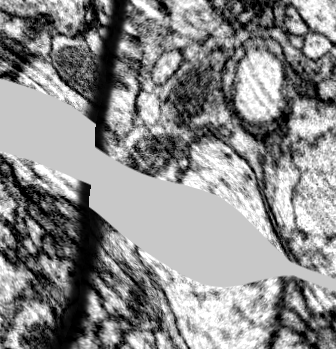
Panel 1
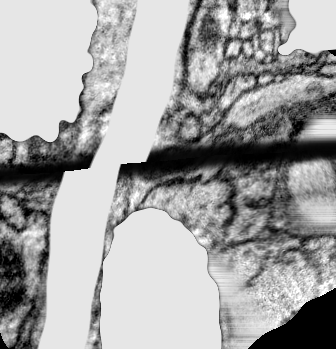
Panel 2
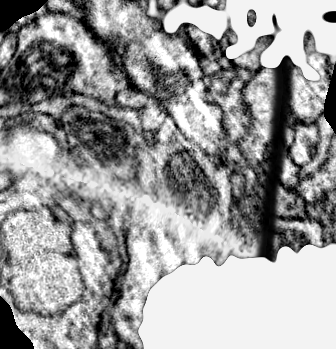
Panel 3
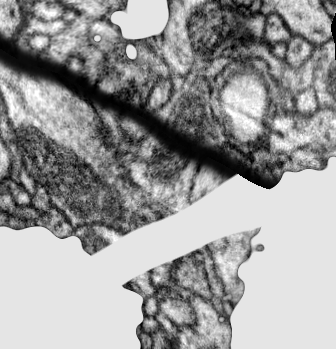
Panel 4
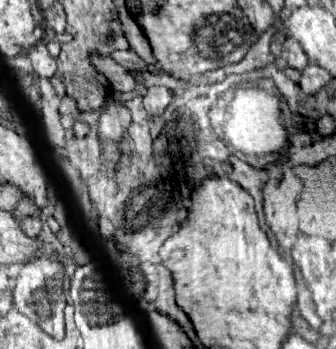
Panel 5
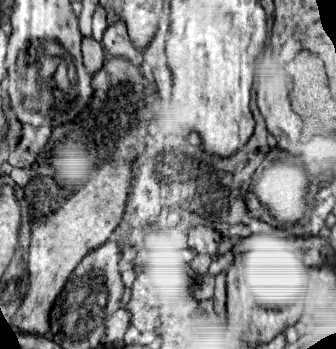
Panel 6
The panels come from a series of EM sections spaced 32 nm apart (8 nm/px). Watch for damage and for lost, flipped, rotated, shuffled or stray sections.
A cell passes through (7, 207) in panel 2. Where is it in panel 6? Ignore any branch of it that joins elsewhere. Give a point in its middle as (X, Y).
(116, 40)

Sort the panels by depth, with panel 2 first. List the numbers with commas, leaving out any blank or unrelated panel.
2, 3, 4, 1, 5, 6

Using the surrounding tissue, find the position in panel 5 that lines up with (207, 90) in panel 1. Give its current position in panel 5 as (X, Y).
(199, 127)

